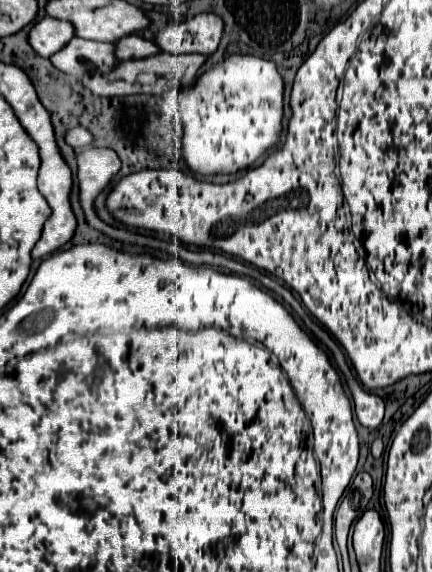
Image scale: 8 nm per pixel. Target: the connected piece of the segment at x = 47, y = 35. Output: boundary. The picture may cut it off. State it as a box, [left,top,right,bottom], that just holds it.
[28,18,74,58]

